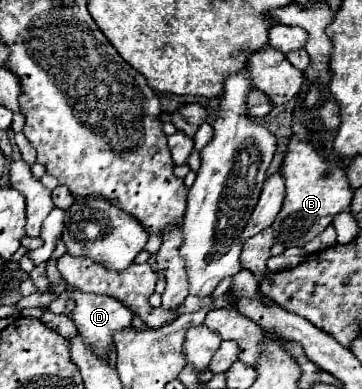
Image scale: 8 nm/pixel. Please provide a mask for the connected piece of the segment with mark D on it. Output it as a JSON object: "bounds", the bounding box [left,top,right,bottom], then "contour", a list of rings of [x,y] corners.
{"bounds":[71,291,133,361],"contour":[[[75,291],[71,299],[77,305],[71,319],[77,325],[79,335],[99,359],[107,361],[109,349],[113,347],[113,335],[131,327],[133,313],[113,297]]]}

